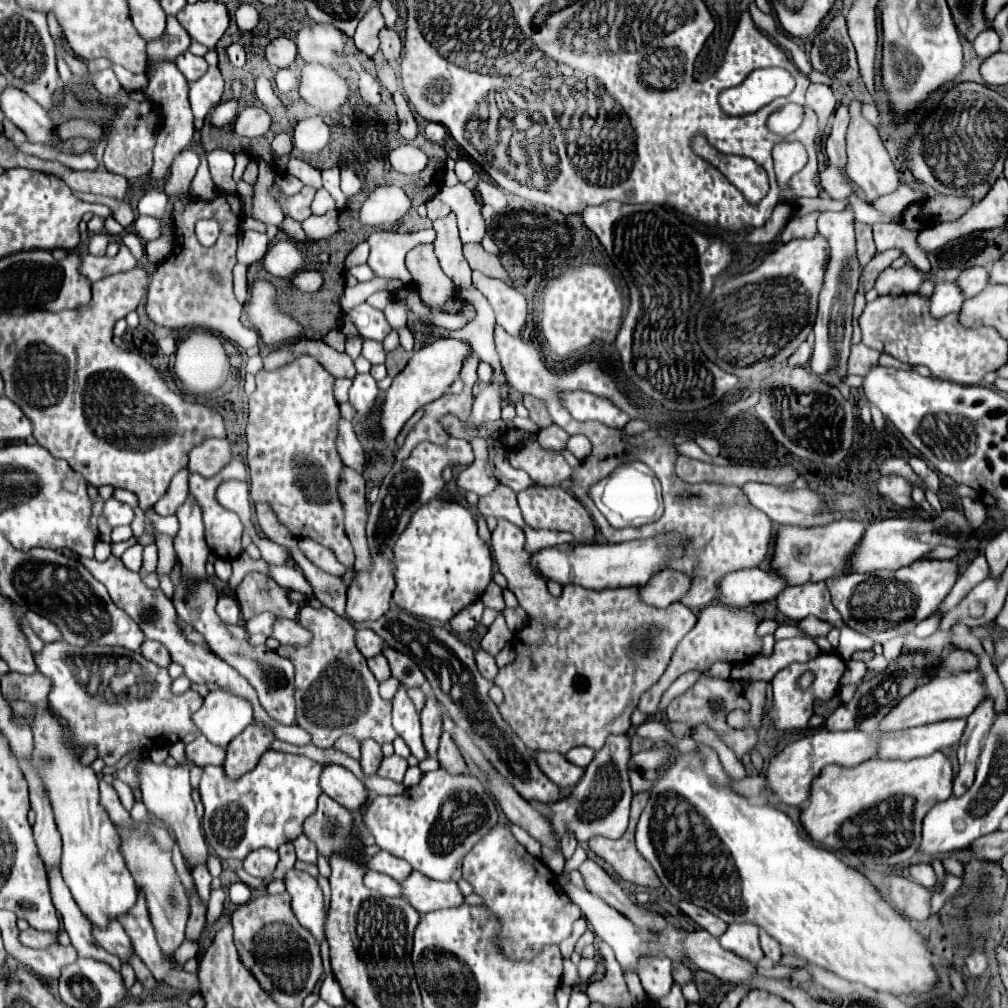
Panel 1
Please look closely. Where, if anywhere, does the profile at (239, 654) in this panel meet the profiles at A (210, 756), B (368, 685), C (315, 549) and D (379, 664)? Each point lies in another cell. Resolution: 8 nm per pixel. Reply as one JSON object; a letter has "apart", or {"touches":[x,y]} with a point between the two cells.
{"A":"apart","B":{"touches":[293,696]},"C":"apart","D":"apart"}

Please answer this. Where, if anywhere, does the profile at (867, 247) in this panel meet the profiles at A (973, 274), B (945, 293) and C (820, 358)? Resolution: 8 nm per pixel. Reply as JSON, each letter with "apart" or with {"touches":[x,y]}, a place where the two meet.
{"A":"apart","B":"apart","C":{"touches":[855,245]}}

